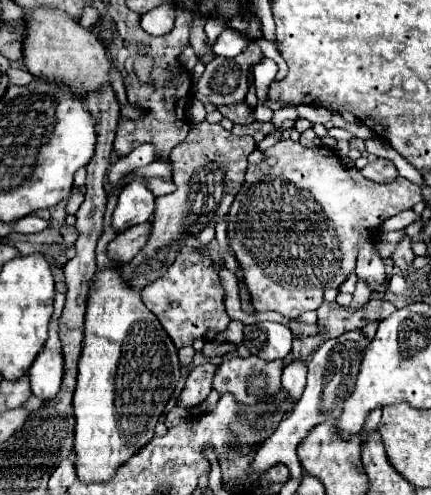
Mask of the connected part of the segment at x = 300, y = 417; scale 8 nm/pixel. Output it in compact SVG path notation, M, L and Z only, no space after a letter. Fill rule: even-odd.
M361 329L347 331L339 335L337 339L325 341L307 361L309 373L307 373L307 387L297 401L295 409L287 415L287 419L281 421L281 425L275 429L275 433L263 441L261 449L257 451L257 461L255 461L255 471L265 471L267 467L273 467L275 463L285 463L291 469L291 479L301 479L303 467L297 457L297 445L305 439L307 431L315 427L317 423L323 421L333 421L341 415L343 405L351 391L355 389L355 381L359 375L359 367L363 361L363 355L367 353L371 345L371 339L363 335Z

